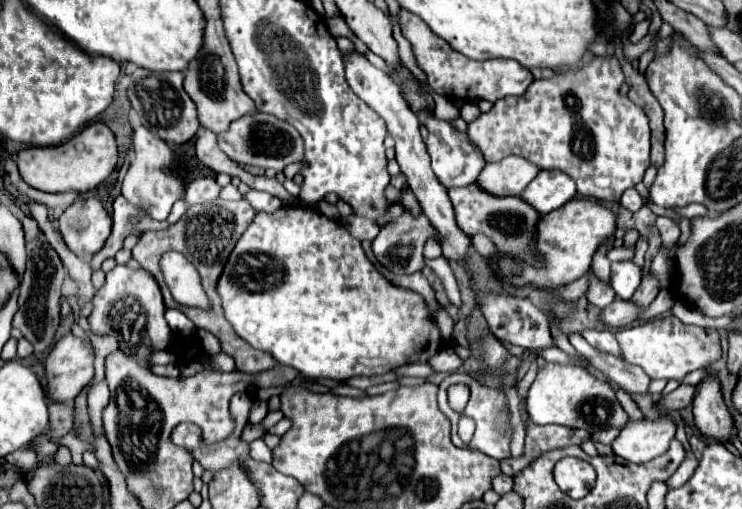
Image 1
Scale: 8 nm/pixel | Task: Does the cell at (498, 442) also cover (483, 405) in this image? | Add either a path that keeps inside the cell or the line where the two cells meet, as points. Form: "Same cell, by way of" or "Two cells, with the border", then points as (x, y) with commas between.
Same cell, by way of (489, 425)

